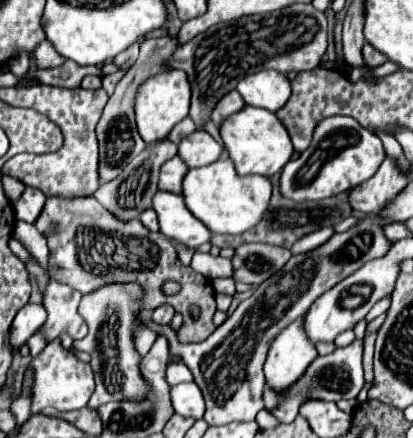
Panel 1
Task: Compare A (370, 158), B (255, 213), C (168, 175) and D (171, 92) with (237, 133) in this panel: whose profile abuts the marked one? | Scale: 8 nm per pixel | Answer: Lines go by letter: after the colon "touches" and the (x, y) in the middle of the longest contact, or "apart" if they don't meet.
A: touches (284, 166)
B: touches (243, 174)
C: apart
D: apart

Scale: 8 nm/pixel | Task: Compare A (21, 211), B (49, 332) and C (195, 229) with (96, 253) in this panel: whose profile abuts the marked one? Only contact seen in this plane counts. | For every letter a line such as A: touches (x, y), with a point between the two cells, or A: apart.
A: touches (40, 212)
B: touches (66, 283)
C: touches (167, 237)

